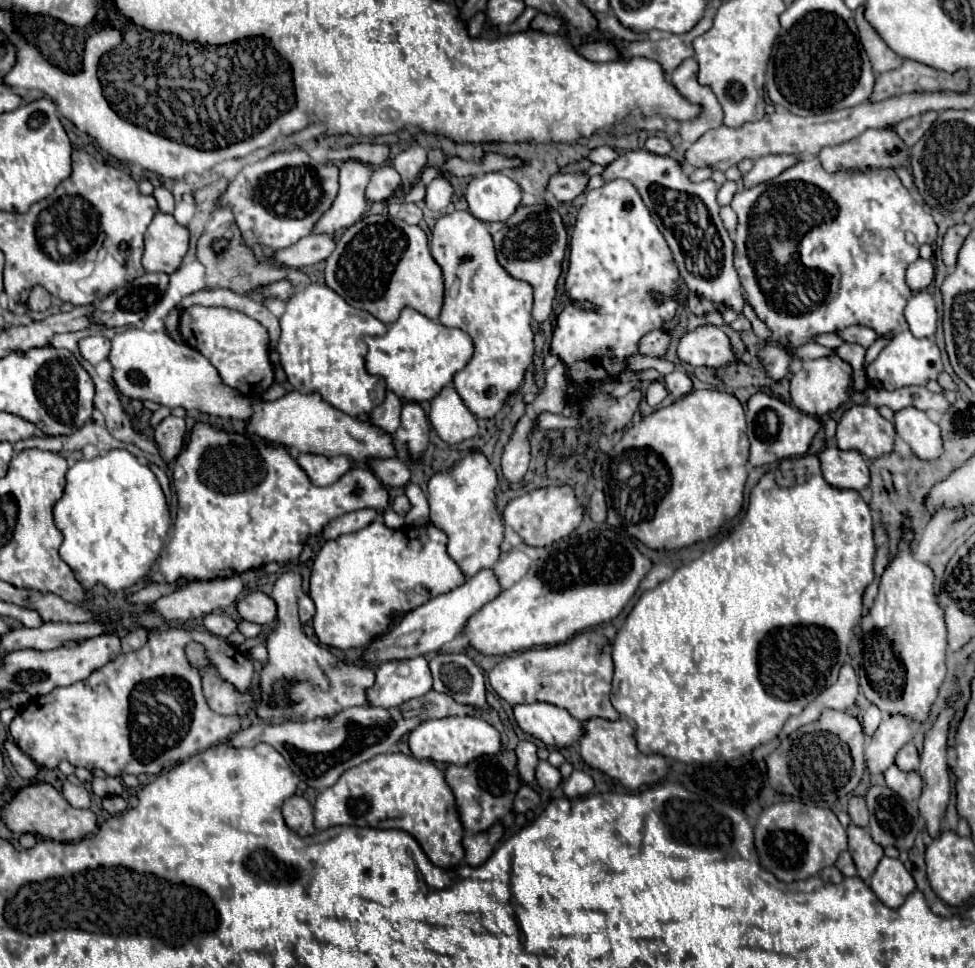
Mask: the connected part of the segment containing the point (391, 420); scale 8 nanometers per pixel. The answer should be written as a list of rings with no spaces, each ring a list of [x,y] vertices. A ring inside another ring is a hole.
[[[389,390],[387,392],[387,398],[381,406],[377,406],[373,412],[371,412],[371,422],[379,428],[383,428],[385,432],[389,434],[395,434],[397,426],[399,426],[399,414],[401,414],[401,400]]]

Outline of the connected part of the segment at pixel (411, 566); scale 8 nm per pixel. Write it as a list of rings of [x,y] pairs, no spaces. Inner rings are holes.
[[[381,520],[361,528],[353,534],[343,534],[337,540],[329,540],[321,546],[313,568],[311,568],[311,590],[309,596],[315,602],[315,616],[313,616],[313,630],[321,644],[333,648],[363,648],[371,642],[371,638],[383,634],[387,626],[401,618],[403,614],[411,612],[413,608],[427,602],[431,596],[439,596],[439,592],[449,592],[465,584],[465,576],[461,574],[459,566],[447,554],[447,534],[433,524],[425,524],[419,528],[389,528]],[[425,584],[429,588],[429,596],[419,596],[415,592],[417,586]]]

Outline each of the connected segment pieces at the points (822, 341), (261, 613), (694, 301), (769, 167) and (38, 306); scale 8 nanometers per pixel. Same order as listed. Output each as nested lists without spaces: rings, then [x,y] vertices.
[[[821,334],[814,337],[814,341],[818,344],[828,347],[828,348],[837,348],[844,343],[844,341],[835,334]]]
[[[247,592],[237,600],[237,612],[243,620],[247,622],[255,622],[261,626],[273,624],[275,616],[277,616],[277,606],[273,602],[273,598],[269,598],[265,592]]]
[[[691,296],[688,298],[687,305],[690,311],[697,316],[705,315],[706,313],[712,312],[714,310],[723,314],[727,310],[727,307],[725,305],[717,303],[714,305],[713,302],[706,300],[700,296]]]
[[[763,156],[759,160],[755,160],[753,168],[743,176],[745,188],[757,186],[761,182],[767,182],[775,176],[779,176],[783,170],[787,170],[789,166],[793,166],[797,162],[797,156]]]
[[[35,286],[35,288],[31,290],[31,294],[29,294],[27,304],[29,304],[31,310],[47,310],[47,308],[51,306],[51,294],[49,294],[45,288]]]

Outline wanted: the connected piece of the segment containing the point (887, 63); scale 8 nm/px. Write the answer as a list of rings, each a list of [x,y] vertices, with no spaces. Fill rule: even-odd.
[[[859,6],[855,10],[855,22],[857,22],[857,28],[859,28],[859,38],[861,38],[861,44],[871,60],[871,66],[875,70],[875,74],[881,74],[881,72],[889,72],[889,70],[895,70],[903,64],[903,58],[897,56],[887,44],[885,40],[875,32],[875,28],[865,20],[863,16],[863,6]]]

